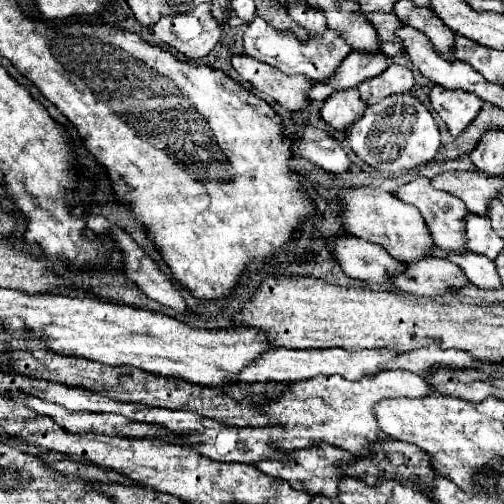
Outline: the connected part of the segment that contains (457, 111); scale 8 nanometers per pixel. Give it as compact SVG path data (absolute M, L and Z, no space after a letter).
M434 84L430 90L430 104L438 112L438 116L446 122L450 134L458 136L476 118L484 102L476 94L446 90Z

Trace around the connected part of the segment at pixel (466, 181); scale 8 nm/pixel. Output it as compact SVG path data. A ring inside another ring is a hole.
M442 172L430 180L434 188L458 196L474 214L486 214L494 198L494 176L484 172Z

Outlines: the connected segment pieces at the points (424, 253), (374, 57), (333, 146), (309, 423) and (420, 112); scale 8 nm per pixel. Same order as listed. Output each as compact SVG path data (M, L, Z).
M372 188L346 190L340 196L346 202L342 226L352 236L358 236L372 244L380 244L392 258L404 264L414 264L416 260L428 258L428 248L434 246L434 240L432 234L428 234L428 226L424 224L424 218L416 208L404 204L402 200L384 190L372 190Z
M350 52L350 56L340 64L336 74L328 84L314 84L308 98L310 100L326 100L332 92L354 88L360 82L378 76L388 68L384 54L364 54L364 52Z
M306 128L304 132L292 134L292 138L296 140L292 148L294 156L308 158L316 162L320 168L324 168L326 172L336 176L350 172L350 158L326 130Z
M384 370L374 378L364 378L360 382L350 382L340 376L316 376L312 380L294 384L284 396L276 398L266 412L314 442L326 442L330 446L348 450L354 456L368 456L368 452L376 450L376 444L388 440L376 424L372 406L384 398L396 396L408 396L406 370Z
M394 94L366 108L364 116L346 132L354 154L378 172L398 174L430 162L440 148L438 126L428 108L410 94Z

